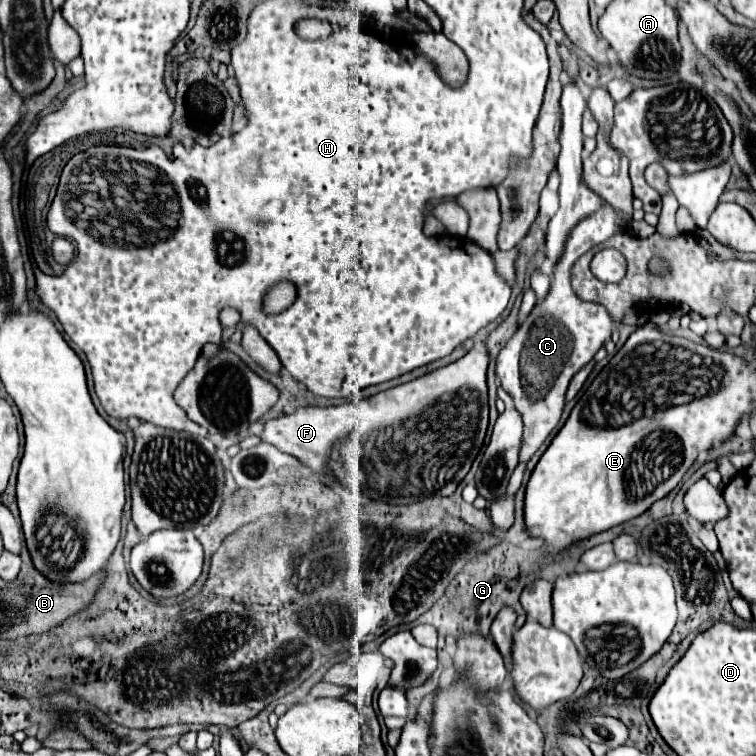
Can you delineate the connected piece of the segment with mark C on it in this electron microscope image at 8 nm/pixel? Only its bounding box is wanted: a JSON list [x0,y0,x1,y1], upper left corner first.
[496,203,624,461]

